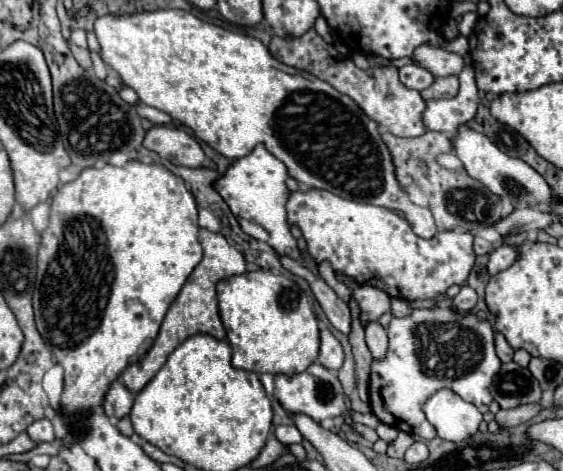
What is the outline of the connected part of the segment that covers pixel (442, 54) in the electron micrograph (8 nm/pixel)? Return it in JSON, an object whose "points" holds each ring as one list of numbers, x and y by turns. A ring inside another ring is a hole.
{"points":[[421,45,411,55,413,63,433,73,433,77,447,77,447,75,459,75,463,69,463,57,457,53,451,53,443,47,433,45]]}

